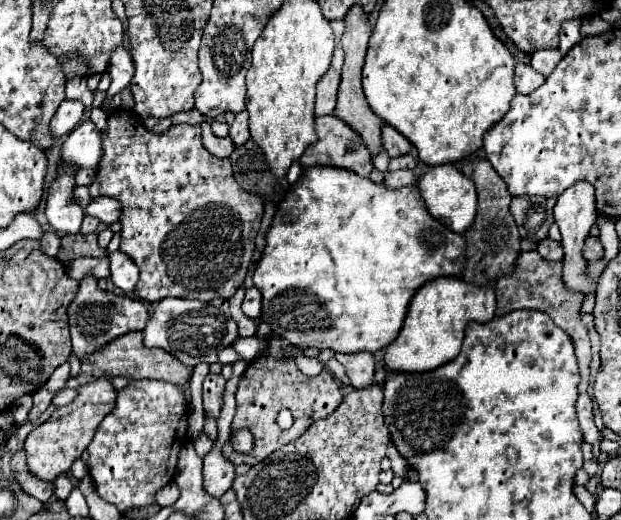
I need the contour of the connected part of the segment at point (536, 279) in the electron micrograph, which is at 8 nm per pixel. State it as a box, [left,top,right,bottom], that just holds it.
[495,251,591,393]

